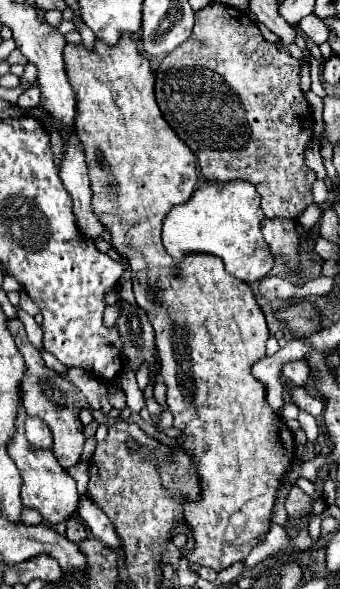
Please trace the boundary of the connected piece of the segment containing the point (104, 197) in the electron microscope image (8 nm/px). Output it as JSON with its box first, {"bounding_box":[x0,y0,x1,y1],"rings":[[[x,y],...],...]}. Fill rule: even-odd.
{"bounding_box":[63,34,293,570],"rings":[[[121,34],[115,46],[95,40],[93,50],[87,50],[83,44],[67,44],[63,52],[67,76],[79,102],[77,136],[89,164],[89,178],[95,194],[93,210],[109,228],[115,250],[129,258],[135,300],[147,312],[155,328],[155,344],[161,362],[159,376],[167,386],[167,404],[175,416],[175,428],[185,434],[181,438],[183,448],[193,454],[195,468],[201,476],[201,502],[185,504],[185,518],[197,544],[197,548],[187,554],[187,560],[213,570],[225,570],[231,564],[245,560],[257,546],[259,534],[269,530],[275,494],[281,488],[279,480],[293,462],[293,434],[269,408],[263,384],[249,372],[249,368],[265,356],[265,342],[269,338],[267,322],[251,288],[225,272],[223,260],[209,254],[197,254],[177,262],[163,248],[163,220],[173,206],[185,204],[191,198],[197,184],[197,160],[165,122],[155,102],[155,74],[131,34]],[[99,154],[105,158],[105,170],[93,164]],[[109,180],[115,180],[119,186],[107,188]]]}

